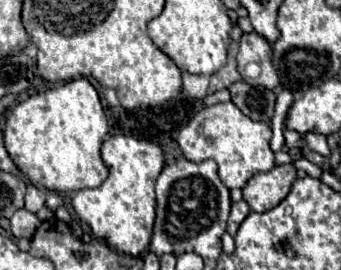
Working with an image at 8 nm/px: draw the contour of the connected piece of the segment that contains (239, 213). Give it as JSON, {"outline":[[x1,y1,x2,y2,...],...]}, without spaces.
{"outline":[[238,201,238,203,232,203,232,211,230,211,230,217,228,217,228,233,234,237,240,223,246,219,246,215,250,213,250,207,246,201]]}

